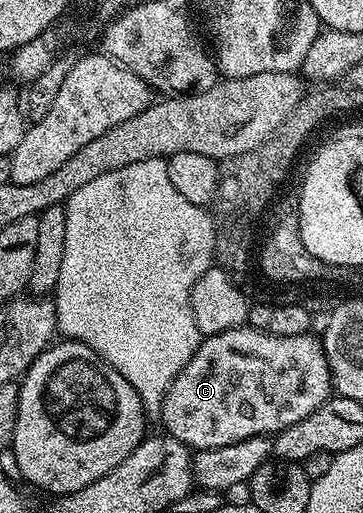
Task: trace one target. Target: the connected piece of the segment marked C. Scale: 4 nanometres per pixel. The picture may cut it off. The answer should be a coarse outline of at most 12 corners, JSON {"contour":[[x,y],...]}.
{"contour":[[315,335],[204,336],[163,397],[190,449],[269,437],[333,391]]}

